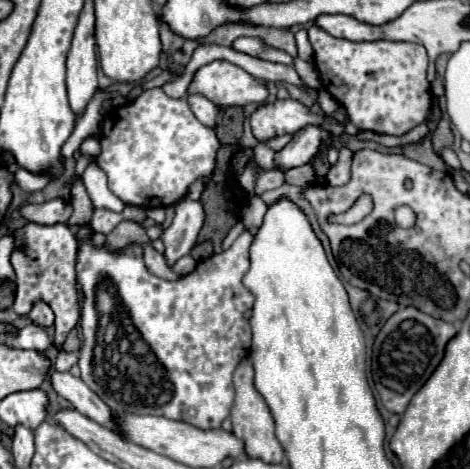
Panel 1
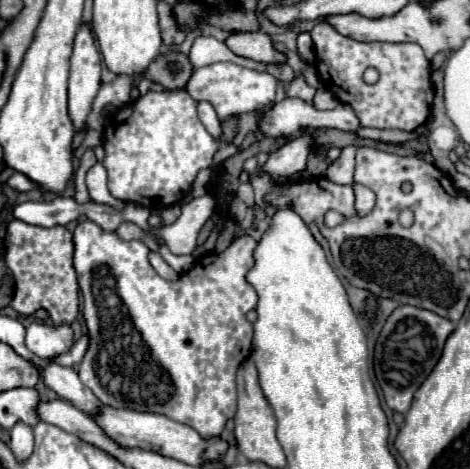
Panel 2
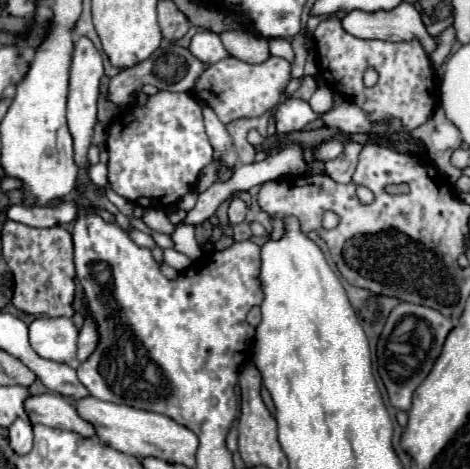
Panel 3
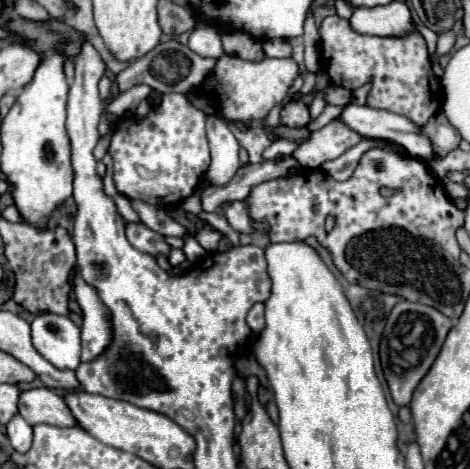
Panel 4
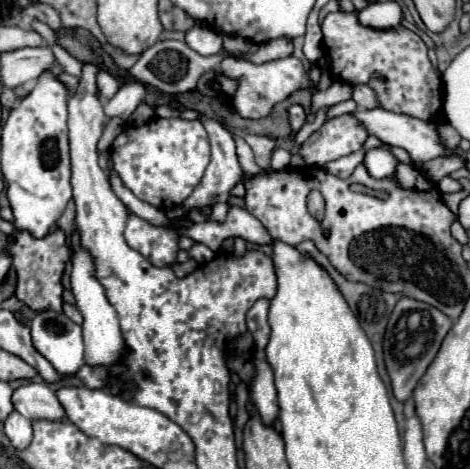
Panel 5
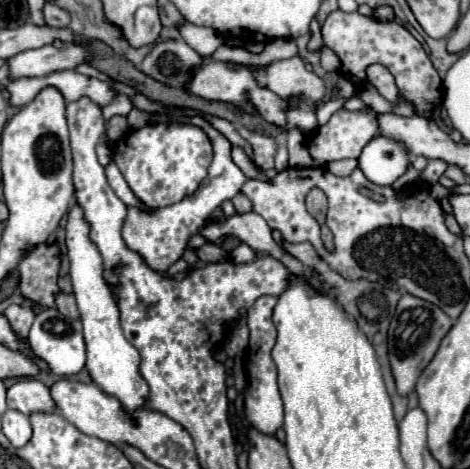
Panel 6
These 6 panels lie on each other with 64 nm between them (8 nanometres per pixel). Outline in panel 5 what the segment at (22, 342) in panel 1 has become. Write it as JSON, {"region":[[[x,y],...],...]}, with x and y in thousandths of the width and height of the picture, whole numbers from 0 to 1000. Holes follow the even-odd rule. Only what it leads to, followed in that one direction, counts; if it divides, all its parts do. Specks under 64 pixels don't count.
{"region":[[[81,665],[64,687],[64,716],[72,742],[123,797],[149,802],[179,780],[174,699],[132,665]]]}

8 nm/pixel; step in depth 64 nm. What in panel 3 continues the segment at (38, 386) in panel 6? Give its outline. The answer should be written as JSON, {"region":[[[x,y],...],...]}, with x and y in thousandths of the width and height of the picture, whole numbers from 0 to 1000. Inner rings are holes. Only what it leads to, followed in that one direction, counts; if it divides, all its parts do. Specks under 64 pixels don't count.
{"region":[[[98,836],[81,844],[60,844],[51,857],[51,874],[64,904],[94,904],[94,908],[115,908],[132,917],[153,917],[183,934],[204,930],[200,913],[166,887],[153,853],[128,840]]]}

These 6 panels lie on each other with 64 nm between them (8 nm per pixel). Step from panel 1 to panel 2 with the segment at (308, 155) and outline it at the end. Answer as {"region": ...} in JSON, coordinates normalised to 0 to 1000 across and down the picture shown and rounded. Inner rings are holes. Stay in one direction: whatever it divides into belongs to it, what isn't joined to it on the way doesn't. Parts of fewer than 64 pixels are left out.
{"region":[[[647,281],[643,290],[604,307],[596,320],[579,324],[574,337],[553,354],[549,375],[570,371],[574,380],[617,380],[634,367],[647,367],[660,311],[664,311],[664,294],[655,281]]]}

